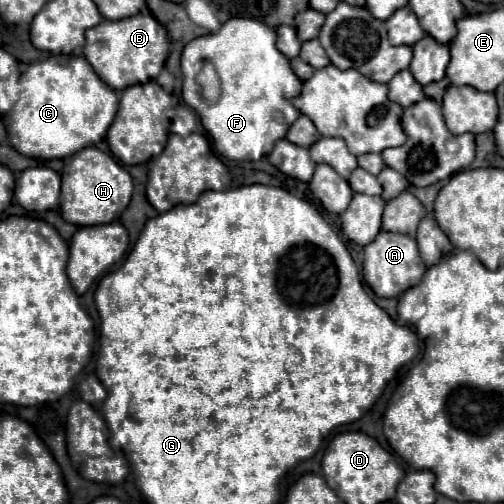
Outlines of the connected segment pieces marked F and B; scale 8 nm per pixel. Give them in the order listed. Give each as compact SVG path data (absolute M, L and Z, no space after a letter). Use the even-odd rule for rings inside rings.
M232 17L216 33L202 35L202 37L196 37L194 41L190 41L182 51L182 75L184 75L182 99L186 101L186 105L190 105L200 115L204 129L212 137L216 153L226 159L234 159L234 161L260 161L264 155L268 155L272 151L274 143L278 139L282 139L288 131L288 125L278 123L272 117L274 109L286 109L288 99L296 97L302 87L302 81L290 69L288 57L284 57L284 53L280 53L276 49L276 31L268 25L264 25L262 21L248 19L248 17ZM204 61L210 61L216 67L218 77L220 77L222 93L216 103L202 99L202 87L196 81L198 69Z
M134 15L120 21L100 21L100 25L88 29L84 57L96 71L96 75L112 89L126 89L128 85L146 83L158 77L168 57L168 33L164 25L152 15Z

